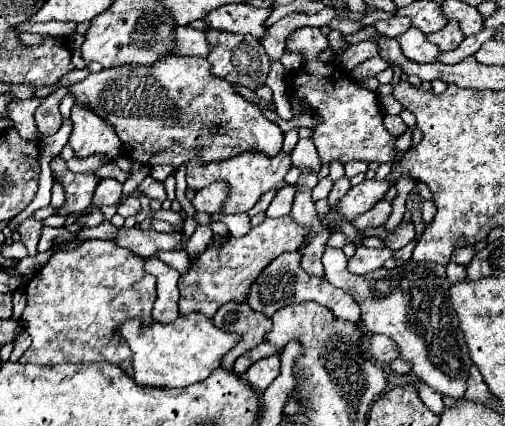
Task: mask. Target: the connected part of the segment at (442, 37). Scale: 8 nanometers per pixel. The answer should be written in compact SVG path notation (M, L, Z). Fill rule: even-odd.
M449 20L443 30L433 32L433 34L427 34L427 40L433 42L433 44L437 44L437 46L439 46L441 50L445 50L445 52L447 52L447 50L455 50L455 48L461 44L463 38L465 38L465 36L463 36L463 32L461 32L461 28L459 28L459 22L453 22L453 20Z

